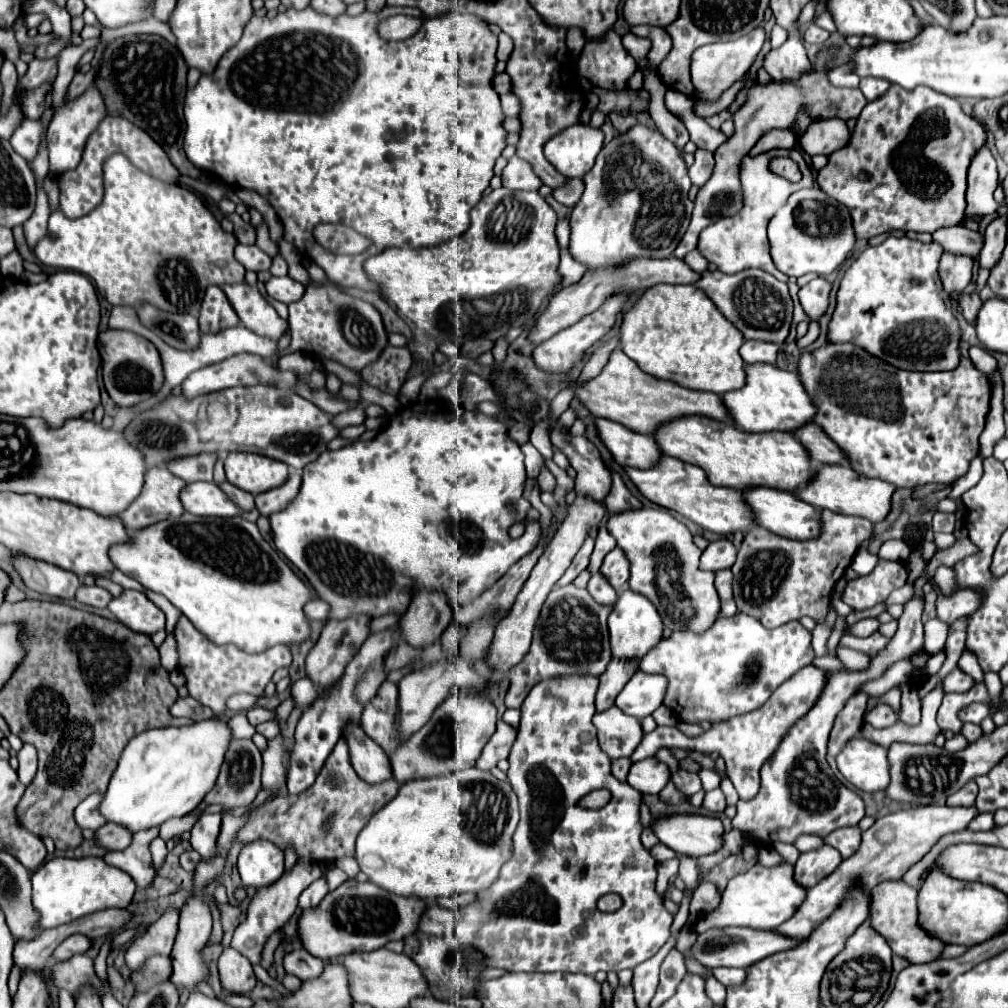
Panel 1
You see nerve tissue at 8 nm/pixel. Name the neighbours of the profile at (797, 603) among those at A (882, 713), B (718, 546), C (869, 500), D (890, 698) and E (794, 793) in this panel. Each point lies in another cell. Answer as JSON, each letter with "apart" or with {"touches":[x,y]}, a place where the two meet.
{"A":"apart","B":{"touches":[735,558]},"C":{"touches":[849,515]},"D":"apart","E":"apart"}

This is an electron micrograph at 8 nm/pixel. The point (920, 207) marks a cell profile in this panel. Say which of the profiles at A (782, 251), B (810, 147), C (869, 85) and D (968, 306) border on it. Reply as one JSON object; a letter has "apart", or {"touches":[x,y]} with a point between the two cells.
{"A":{"touches":[841,204]},"B":{"touches":[840,146]},"C":{"touches":[881,95]},"D":"apart"}

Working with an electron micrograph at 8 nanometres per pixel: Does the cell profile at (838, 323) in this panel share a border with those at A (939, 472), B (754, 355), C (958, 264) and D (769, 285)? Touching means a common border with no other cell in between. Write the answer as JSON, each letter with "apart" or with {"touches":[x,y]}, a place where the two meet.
{"A":{"touches":[893,365]},"B":"apart","C":{"touches":[940,276]},"D":"apart"}

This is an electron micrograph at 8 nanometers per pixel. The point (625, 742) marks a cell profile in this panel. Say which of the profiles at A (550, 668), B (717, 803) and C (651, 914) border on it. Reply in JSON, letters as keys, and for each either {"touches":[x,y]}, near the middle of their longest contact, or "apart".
{"A":"apart","B":"apart","C":{"touches":[598,740]}}

